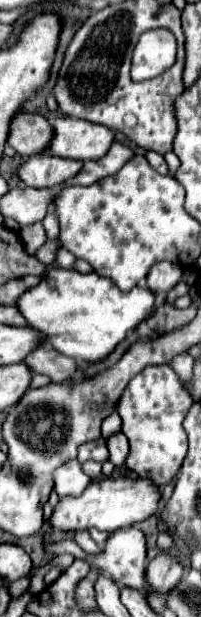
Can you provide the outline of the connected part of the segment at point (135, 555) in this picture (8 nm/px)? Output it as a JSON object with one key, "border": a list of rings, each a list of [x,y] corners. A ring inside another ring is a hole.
{"border":[[[127,527],[127,529],[119,529],[115,533],[111,533],[111,537],[107,539],[107,545],[103,549],[101,555],[97,557],[89,557],[85,555],[79,545],[75,541],[61,541],[61,543],[55,543],[55,545],[49,545],[47,547],[49,551],[53,551],[55,555],[61,555],[61,553],[71,553],[73,557],[81,557],[85,561],[89,561],[89,565],[109,573],[113,577],[113,581],[119,585],[119,587],[129,587],[129,589],[137,589],[139,593],[143,593],[145,597],[149,593],[153,593],[153,589],[149,589],[149,585],[145,585],[145,565],[147,565],[147,547],[145,547],[145,535],[143,531],[139,531],[137,527]]]}

